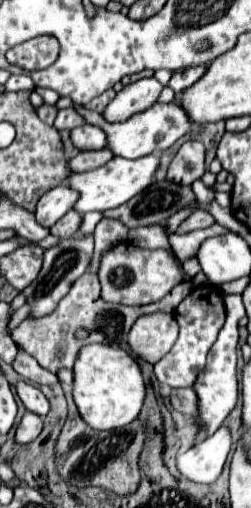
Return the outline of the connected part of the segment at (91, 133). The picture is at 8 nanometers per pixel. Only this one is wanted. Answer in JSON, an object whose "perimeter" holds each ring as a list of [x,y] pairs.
{"perimeter":[[[81,125],[71,131],[71,141],[79,151],[91,151],[91,149],[103,149],[105,147],[105,133],[97,125]]]}

